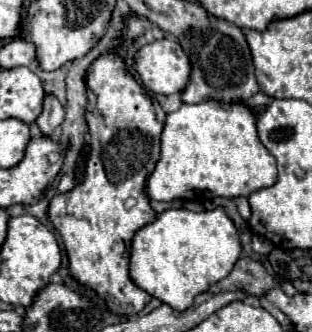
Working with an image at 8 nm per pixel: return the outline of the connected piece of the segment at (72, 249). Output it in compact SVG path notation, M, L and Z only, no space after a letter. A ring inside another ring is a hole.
M109 48L89 66L87 72L87 112L85 120L91 132L91 154L87 160L85 180L77 184L67 194L57 194L49 204L49 220L55 230L61 234L71 274L85 286L93 288L115 314L135 316L139 314L151 300L151 296L141 290L129 276L129 256L131 256L131 240L135 232L147 224L151 224L157 214L149 206L149 196L145 192L147 178L155 170L161 154L161 132L165 126L165 112L157 108L147 90L133 78L127 70L125 60L117 54L117 48Z

